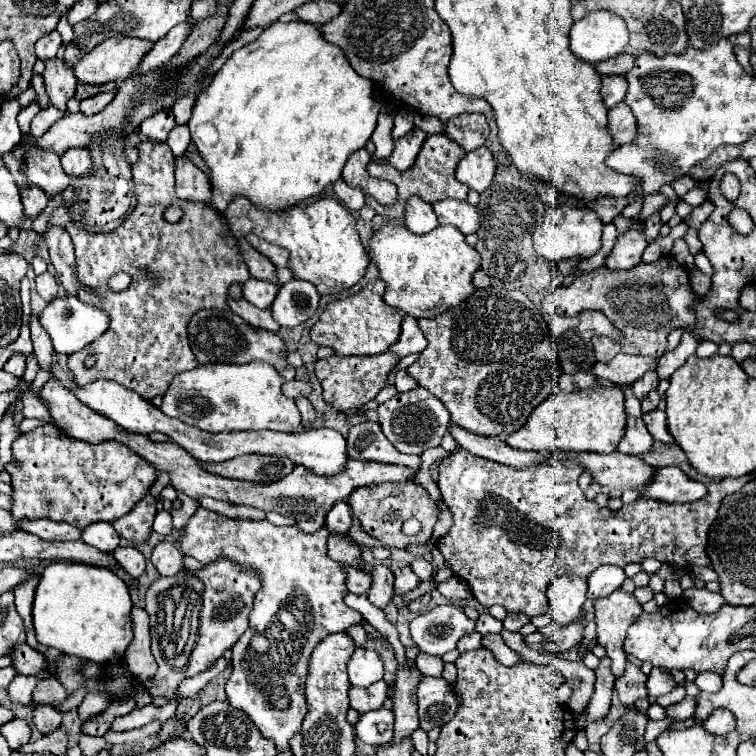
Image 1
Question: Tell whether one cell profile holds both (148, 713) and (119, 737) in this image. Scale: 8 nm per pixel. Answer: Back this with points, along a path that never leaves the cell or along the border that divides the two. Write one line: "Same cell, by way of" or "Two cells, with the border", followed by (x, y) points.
Two cells, with the border (111, 729), (116, 732), (125, 732), (143, 728), (154, 720), (162, 723)

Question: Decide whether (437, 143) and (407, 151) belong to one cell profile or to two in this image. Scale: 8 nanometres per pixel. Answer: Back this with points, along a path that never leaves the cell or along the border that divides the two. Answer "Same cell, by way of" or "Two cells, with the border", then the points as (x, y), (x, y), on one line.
Two cells, with the border (384, 161), (399, 171), (409, 170), (414, 165), (426, 138), (429, 136)

